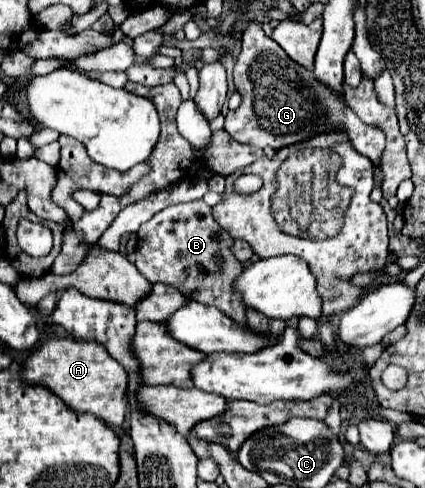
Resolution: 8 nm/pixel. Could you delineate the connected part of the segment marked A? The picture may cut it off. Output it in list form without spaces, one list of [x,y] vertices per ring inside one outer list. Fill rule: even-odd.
[[[49,338],[37,346],[23,364],[25,384],[45,386],[59,396],[67,408],[77,414],[95,414],[109,426],[121,426],[127,412],[127,372],[97,342],[79,342],[73,338]]]

